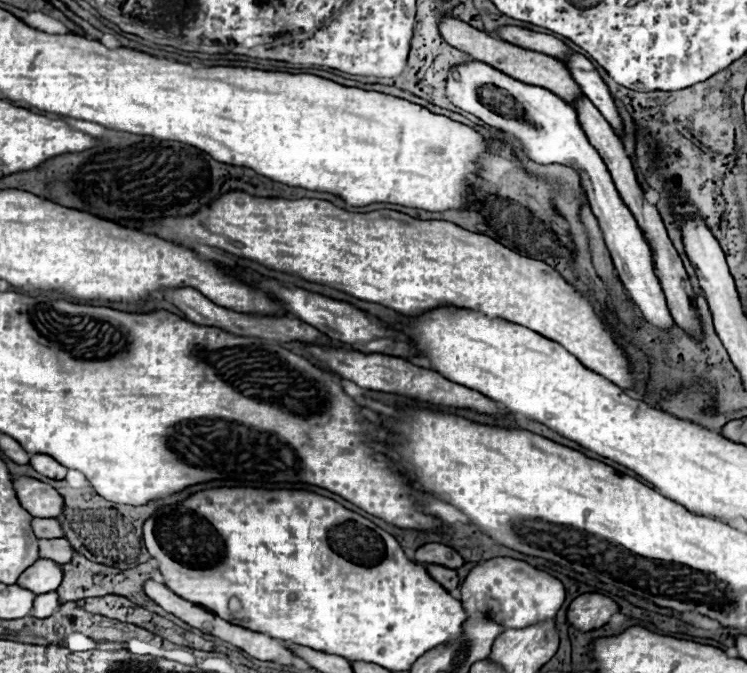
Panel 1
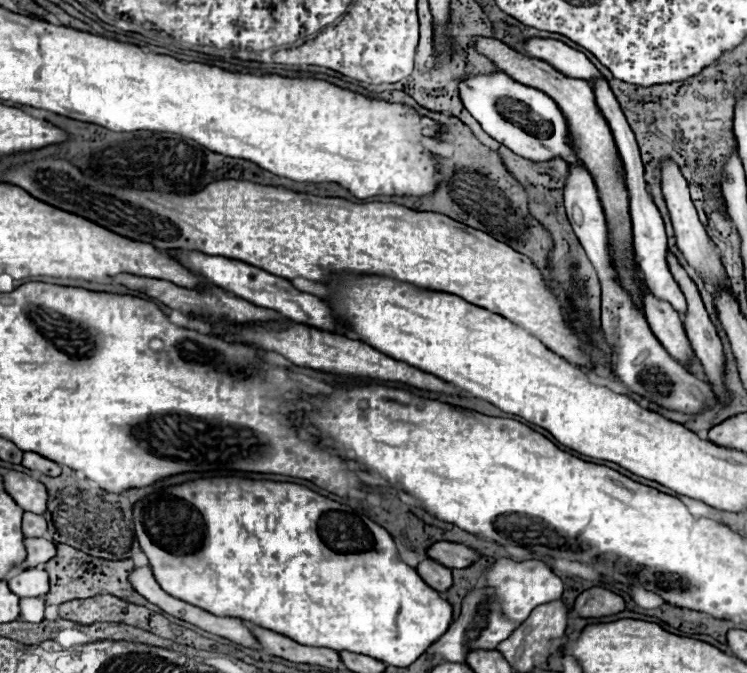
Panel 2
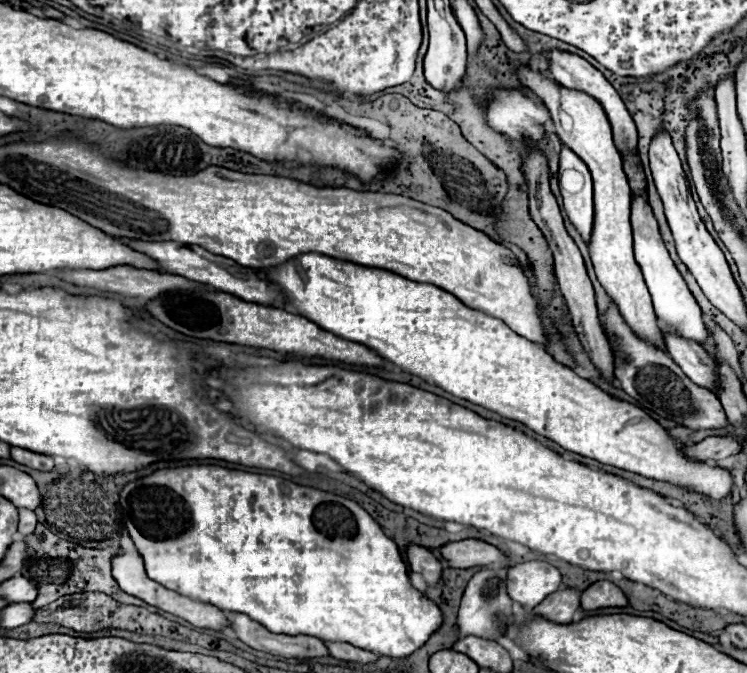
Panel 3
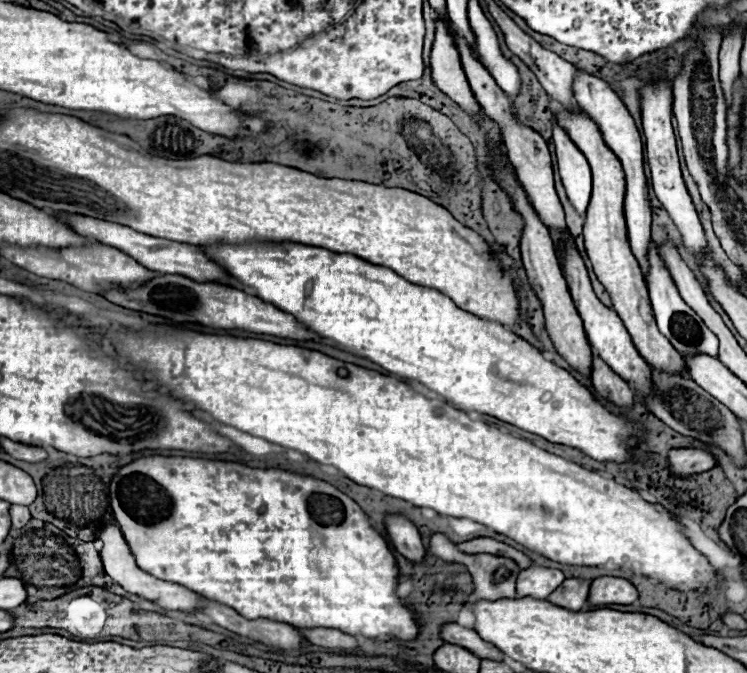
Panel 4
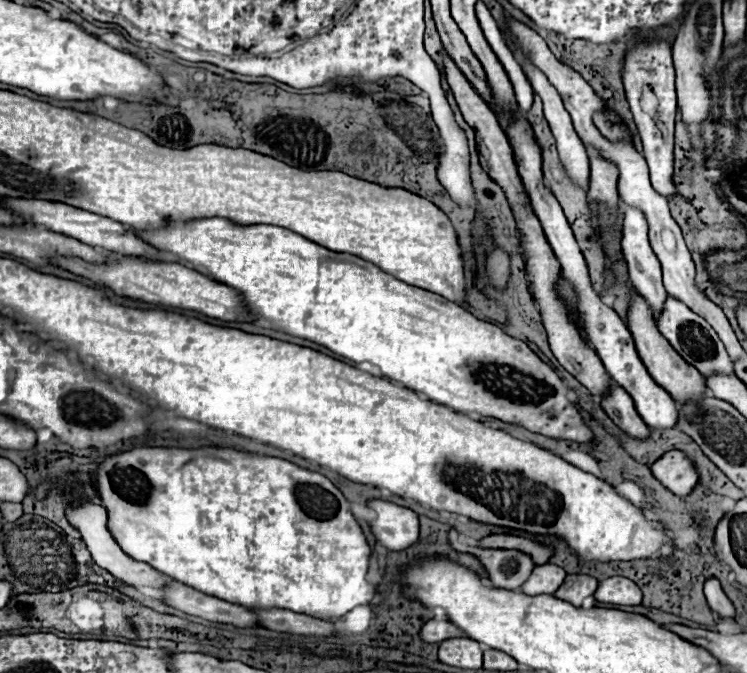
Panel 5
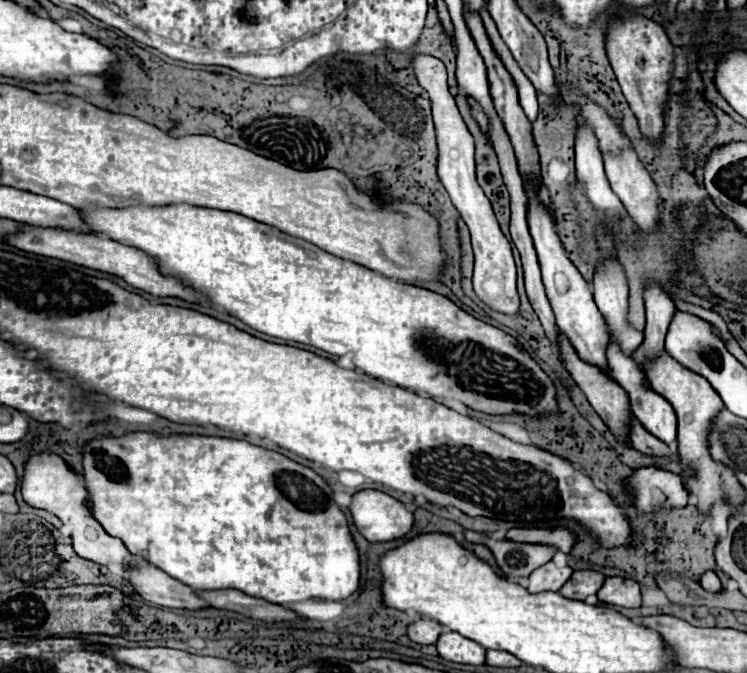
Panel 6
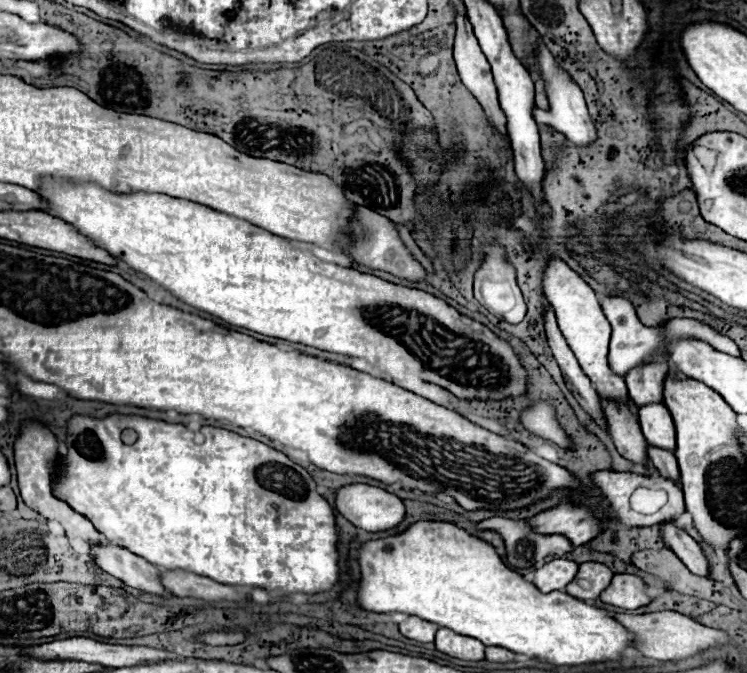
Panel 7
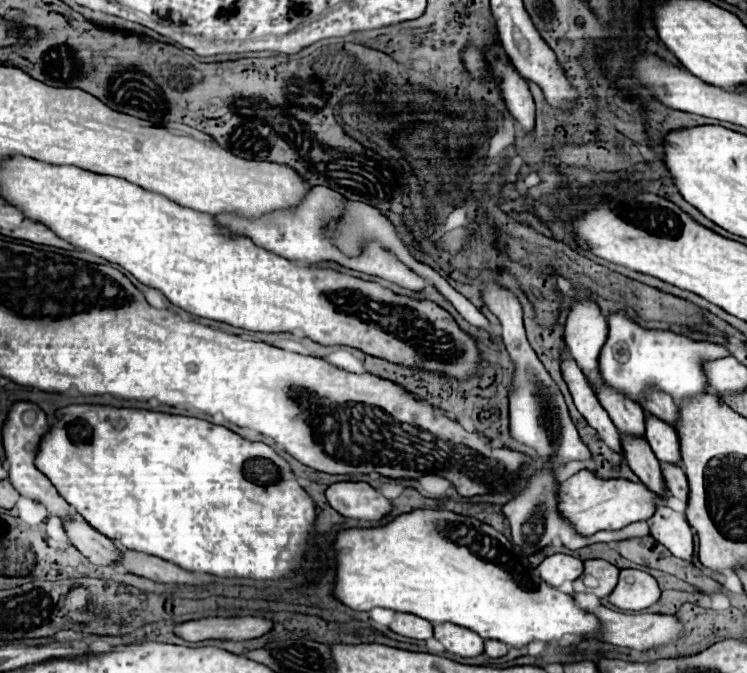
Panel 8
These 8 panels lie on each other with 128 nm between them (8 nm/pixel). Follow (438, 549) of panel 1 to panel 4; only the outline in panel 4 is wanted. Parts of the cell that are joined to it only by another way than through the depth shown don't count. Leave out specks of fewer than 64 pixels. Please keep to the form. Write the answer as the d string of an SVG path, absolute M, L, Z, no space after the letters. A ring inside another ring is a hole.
M474 538L474 540L468 540L468 542L460 542L458 550L462 550L464 554L492 554L492 556L510 558L520 568L528 568L532 564L530 558L524 556L520 550L516 550L516 548L512 548L512 546L504 544L504 542L492 540L492 538Z

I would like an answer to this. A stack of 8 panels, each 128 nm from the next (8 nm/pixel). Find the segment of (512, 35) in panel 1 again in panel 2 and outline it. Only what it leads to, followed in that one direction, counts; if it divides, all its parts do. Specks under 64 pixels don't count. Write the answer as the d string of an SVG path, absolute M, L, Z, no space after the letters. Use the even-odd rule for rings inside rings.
M528 38L524 42L524 50L540 60L550 62L556 70L560 70L562 74L570 76L570 78L580 78L580 80L592 80L596 78L600 72L596 70L596 66L578 50L566 46L560 40L552 40L552 38Z

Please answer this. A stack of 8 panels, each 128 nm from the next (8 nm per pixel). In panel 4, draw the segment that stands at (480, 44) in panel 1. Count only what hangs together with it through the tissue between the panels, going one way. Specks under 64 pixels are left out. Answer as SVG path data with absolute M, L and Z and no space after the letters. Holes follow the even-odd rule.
M556 108L554 114L558 118L558 124L566 130L570 140L588 158L590 168L592 168L594 188L592 188L592 198L590 198L590 206L586 212L586 222L584 222L584 244L586 244L586 252L588 252L588 258L592 262L596 278L600 280L600 284L610 294L612 308L622 318L622 322L624 322L626 330L630 332L632 342L638 348L640 356L650 366L658 366L658 370L670 370L670 372L686 374L682 354L676 352L674 346L670 346L670 342L656 328L650 298L648 298L648 288L646 288L640 264L636 262L636 258L630 250L628 230L626 230L626 220L624 220L626 180L624 180L624 170L620 166L620 160L602 140L598 124L594 120L590 120L590 116L582 108L576 108L574 112L570 112L566 108Z

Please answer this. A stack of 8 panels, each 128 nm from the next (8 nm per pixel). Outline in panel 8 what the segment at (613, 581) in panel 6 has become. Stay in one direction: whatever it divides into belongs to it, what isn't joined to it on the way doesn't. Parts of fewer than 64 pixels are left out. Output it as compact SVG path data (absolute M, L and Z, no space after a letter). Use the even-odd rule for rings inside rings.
M620 570L618 586L608 596L610 604L622 610L644 610L656 604L660 598L660 588L656 580L640 570Z

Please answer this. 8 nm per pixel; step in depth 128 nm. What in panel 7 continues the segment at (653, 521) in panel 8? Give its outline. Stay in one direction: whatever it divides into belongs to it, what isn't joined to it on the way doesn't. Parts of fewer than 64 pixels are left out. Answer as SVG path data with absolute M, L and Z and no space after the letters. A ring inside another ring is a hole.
M664 522L662 538L672 548L672 552L688 566L690 572L694 572L696 576L710 578L710 564L704 556L704 550L694 538L686 534L686 530L674 526L674 522Z

